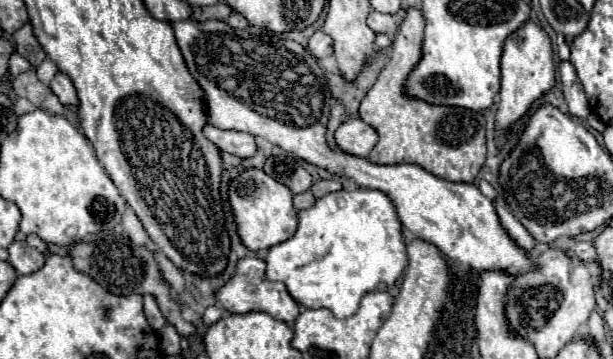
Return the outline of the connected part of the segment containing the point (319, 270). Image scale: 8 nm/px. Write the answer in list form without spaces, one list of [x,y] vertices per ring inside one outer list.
[[[376,189],[336,191],[318,199],[310,209],[298,213],[298,229],[288,241],[274,245],[266,257],[266,277],[282,281],[288,293],[308,309],[330,309],[336,317],[350,317],[366,293],[386,291],[406,269],[406,243],[402,237],[402,223],[398,219],[392,199]]]

